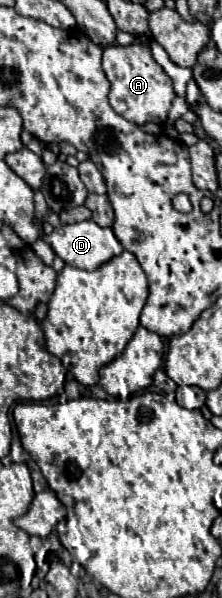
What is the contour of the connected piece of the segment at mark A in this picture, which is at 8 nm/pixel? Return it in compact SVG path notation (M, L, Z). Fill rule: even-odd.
M147 44L105 48L103 50L103 72L111 84L109 104L117 114L121 114L125 120L131 120L139 126L147 122L155 122L155 124L165 122L171 102L175 98L175 92L173 92L171 78L153 60Z

